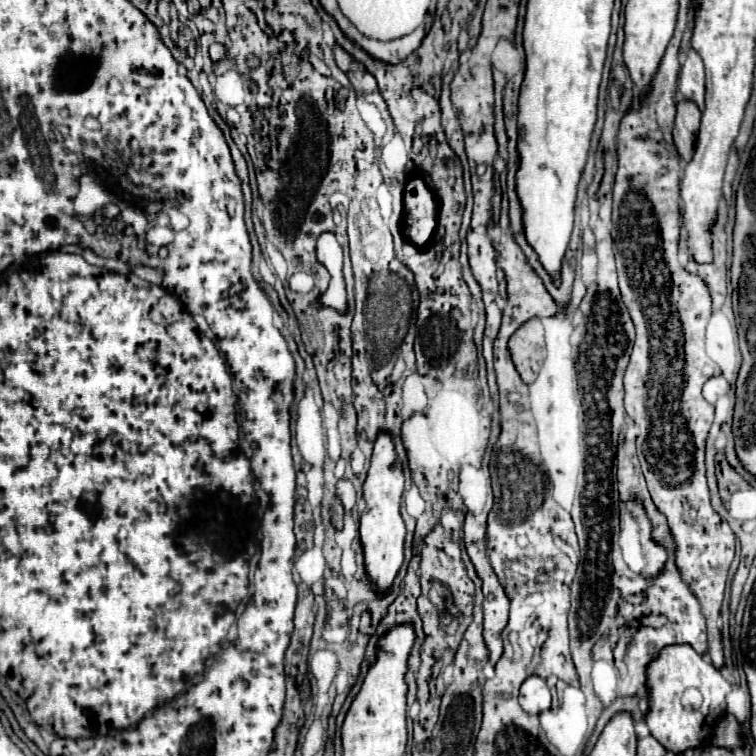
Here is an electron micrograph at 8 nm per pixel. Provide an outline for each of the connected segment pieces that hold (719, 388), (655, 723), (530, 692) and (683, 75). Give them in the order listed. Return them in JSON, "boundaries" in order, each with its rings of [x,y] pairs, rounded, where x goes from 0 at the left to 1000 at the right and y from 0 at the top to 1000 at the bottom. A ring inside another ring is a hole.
{"boundaries":[[[[956,496],[940,499],[940,501],[933,507],[933,512],[930,512],[930,525],[933,525],[940,536],[946,536],[946,530],[948,530],[954,522],[959,522],[962,515],[964,515],[964,507],[959,504]]],[[[888,853],[874,861],[874,866],[856,885],[858,906],[858,943],[856,959],[861,972],[885,993],[903,996],[909,991],[935,983],[943,972],[948,954],[959,946],[959,922],[967,914],[967,906],[956,893],[919,864],[914,853]],[[919,909],[930,919],[930,933],[919,940],[909,940],[901,933],[901,919],[906,911]]],[[[702,893],[692,906],[689,906],[689,917],[687,917],[687,930],[689,935],[702,943],[702,946],[713,946],[716,940],[729,938],[729,914],[724,909],[724,903],[710,896]]],[[[914,65],[909,81],[898,97],[898,126],[906,134],[917,134],[927,147],[933,144],[933,94],[927,75]]]]}

